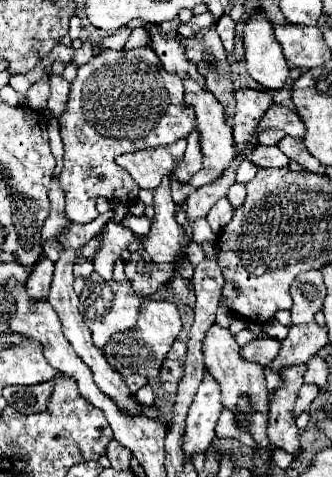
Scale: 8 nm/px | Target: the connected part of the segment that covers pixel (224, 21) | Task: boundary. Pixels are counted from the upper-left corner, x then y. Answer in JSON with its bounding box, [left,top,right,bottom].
[217,15,235,53]

